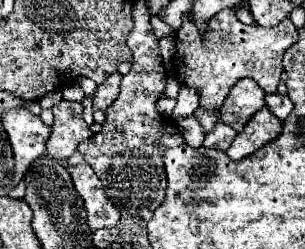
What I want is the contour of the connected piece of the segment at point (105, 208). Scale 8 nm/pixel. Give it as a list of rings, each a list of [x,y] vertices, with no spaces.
[[[80,162],[76,166],[66,166],[66,170],[70,172],[74,186],[76,186],[76,192],[82,198],[88,228],[94,232],[94,230],[100,230],[100,228],[116,226],[118,220],[120,220],[120,212],[106,198],[104,186],[102,186],[100,178],[94,174],[94,170],[90,168],[90,164]]]

